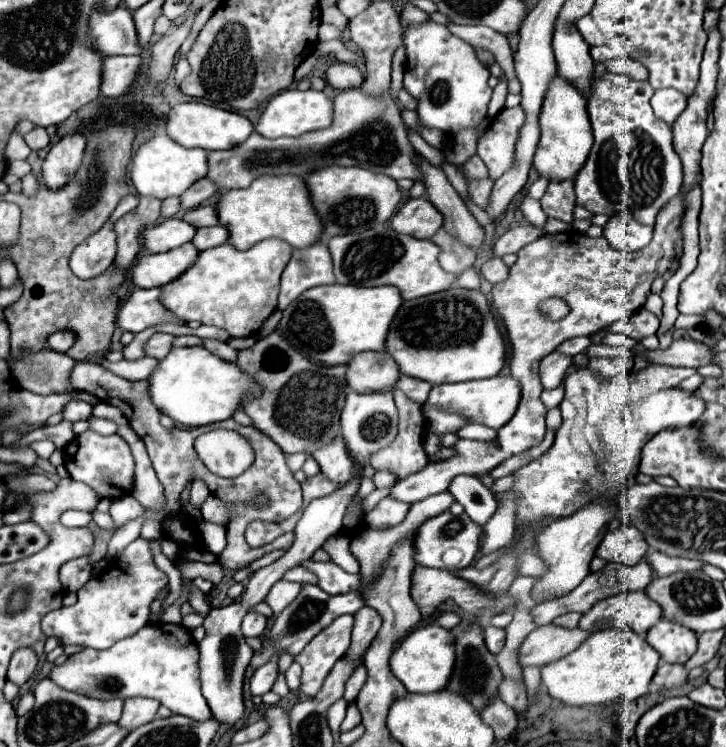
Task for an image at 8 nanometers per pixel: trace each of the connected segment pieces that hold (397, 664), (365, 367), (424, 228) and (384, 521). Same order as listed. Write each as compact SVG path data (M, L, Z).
M427 624L427 626L415 626L395 648L391 654L391 672L397 680L403 682L403 686L411 694L429 694L435 690L445 688L451 670L455 662L455 648L453 648L453 636L449 630L437 626L437 624Z
M361 352L347 364L347 386L355 392L391 390L399 368L387 352Z
M409 198L391 218L391 228L413 238L431 238L443 226L443 216L425 198Z
M391 496L383 498L371 512L367 512L365 520L369 528L385 528L385 526L397 526L409 512L409 504L403 504L399 500L391 500Z

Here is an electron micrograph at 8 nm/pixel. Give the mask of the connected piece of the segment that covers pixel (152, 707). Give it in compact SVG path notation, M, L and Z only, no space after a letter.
M127 698L119 726L135 730L135 726L147 724L157 716L159 702L151 698Z

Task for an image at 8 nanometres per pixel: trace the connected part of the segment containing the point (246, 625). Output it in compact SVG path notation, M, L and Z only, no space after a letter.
M249 612L249 614L243 618L241 632L243 632L245 638L255 638L255 636L263 636L265 626L267 626L267 618L265 618L265 616Z

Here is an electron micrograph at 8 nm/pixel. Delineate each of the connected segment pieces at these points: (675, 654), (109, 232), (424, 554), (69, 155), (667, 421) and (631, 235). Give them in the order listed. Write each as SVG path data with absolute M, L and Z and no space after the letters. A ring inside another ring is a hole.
M663 618L659 620L659 624L655 624L655 628L647 632L647 644L659 650L663 662L683 664L697 650L697 634L681 624Z
M105 222L105 226L89 236L75 252L71 254L71 270L79 278L93 278L99 272L105 272L107 266L115 260L117 252L117 236L115 224Z
M443 512L443 514L427 520L427 524L423 524L423 528L417 530L415 562L421 566L441 568L441 570L449 570L449 572L463 570L473 562L473 558L479 550L481 536L483 536L483 526L475 524L469 516L465 516L465 514L453 516L451 512Z
M81 132L65 134L53 148L49 150L43 162L43 180L47 188L61 188L71 180L75 170L81 164L85 148L85 136Z
M665 388L663 392L645 396L635 408L635 414L647 432L657 434L665 428L675 428L699 420L703 408L703 400L699 400L699 396L695 396L691 390Z
M615 214L603 228L603 236L617 250L637 252L651 242L653 226L643 226L643 224L635 222L629 214Z

